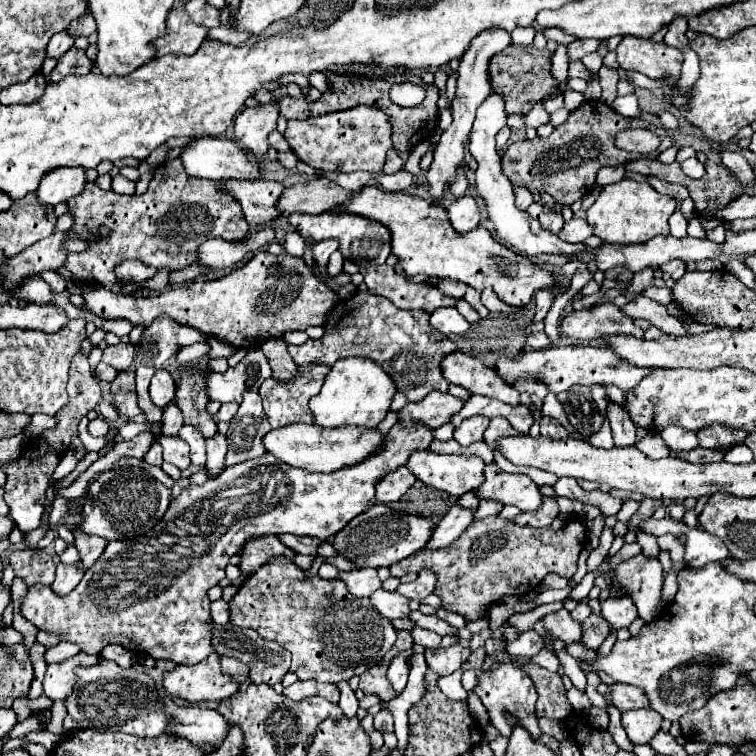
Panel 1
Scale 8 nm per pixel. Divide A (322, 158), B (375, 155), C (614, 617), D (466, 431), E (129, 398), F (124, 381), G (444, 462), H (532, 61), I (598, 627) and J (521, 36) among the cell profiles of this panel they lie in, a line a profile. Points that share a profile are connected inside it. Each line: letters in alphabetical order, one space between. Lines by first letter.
A B
C
D
E F
G
H
I
J

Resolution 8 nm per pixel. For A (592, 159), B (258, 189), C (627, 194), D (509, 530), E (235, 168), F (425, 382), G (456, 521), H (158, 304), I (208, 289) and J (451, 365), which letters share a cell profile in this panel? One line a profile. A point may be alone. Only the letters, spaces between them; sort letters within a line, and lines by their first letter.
A
B
C
D
E
F
G
H I
J

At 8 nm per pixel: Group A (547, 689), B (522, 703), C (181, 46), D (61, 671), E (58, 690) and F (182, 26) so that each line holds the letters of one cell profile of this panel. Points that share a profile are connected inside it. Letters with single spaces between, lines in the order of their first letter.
A
B
C F
D E

